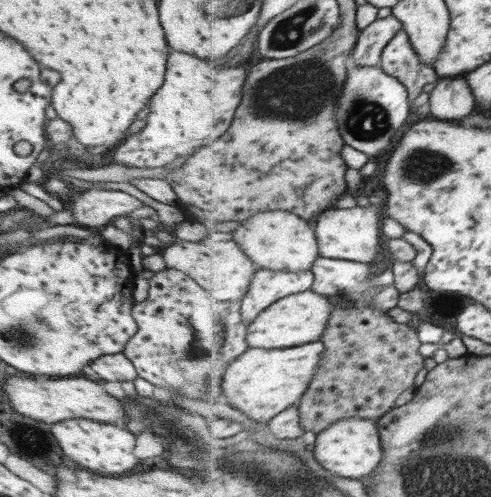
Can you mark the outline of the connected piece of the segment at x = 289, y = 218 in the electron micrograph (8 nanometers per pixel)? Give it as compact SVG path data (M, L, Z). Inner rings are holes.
M264 210L259 216L241 222L239 228L225 228L221 233L237 241L247 256L261 269L274 271L311 271L321 256L314 223L285 210ZM231 230L231 232L225 232Z

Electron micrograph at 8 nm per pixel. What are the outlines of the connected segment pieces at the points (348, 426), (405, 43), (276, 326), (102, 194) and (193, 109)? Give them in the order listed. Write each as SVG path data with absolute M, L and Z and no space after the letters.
M347 417L345 420L335 421L329 428L316 434L313 456L327 472L343 478L364 480L379 468L383 460L382 435L378 429L376 419L363 417Z
M405 30L394 36L385 48L379 66L386 74L397 78L406 86L411 93L412 102L421 93L427 92L427 84L438 83L435 67L420 60Z
M312 290L300 292L279 300L263 311L248 326L247 340L253 348L291 348L321 340L335 306L328 297Z
M87 189L80 196L71 199L65 204L74 216L74 222L70 222L70 224L79 224L79 226L92 228L94 226L106 225L113 217L128 217L132 210L142 205L142 202L135 199L135 196L131 196L125 192L99 189Z
M167 48L165 78L147 104L145 126L123 138L112 150L113 160L133 168L157 168L179 157L189 158L208 140L217 142L231 126L243 100L249 67L247 62L227 66L222 61L201 60Z

